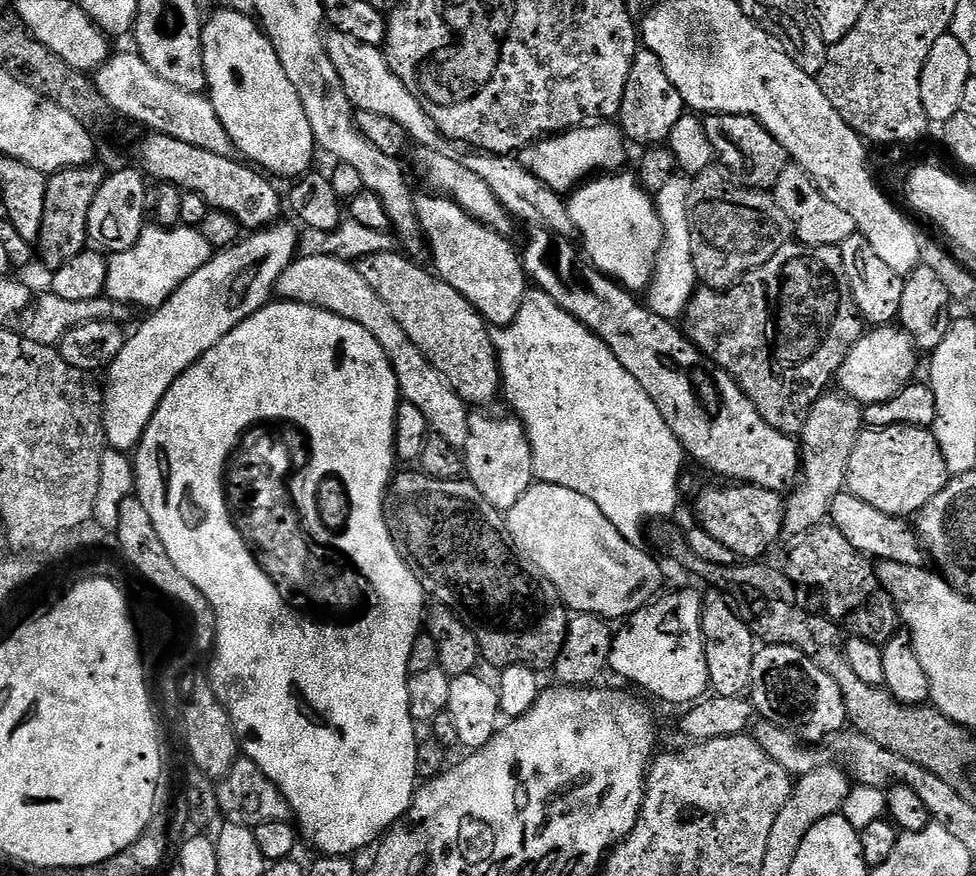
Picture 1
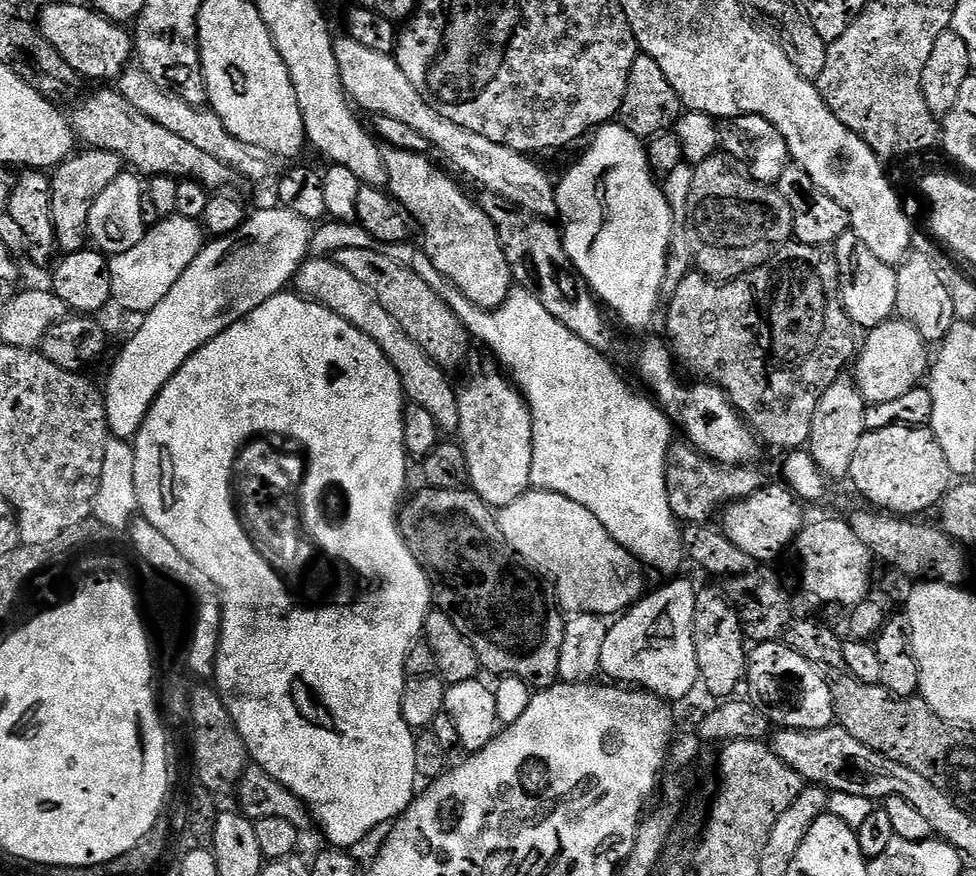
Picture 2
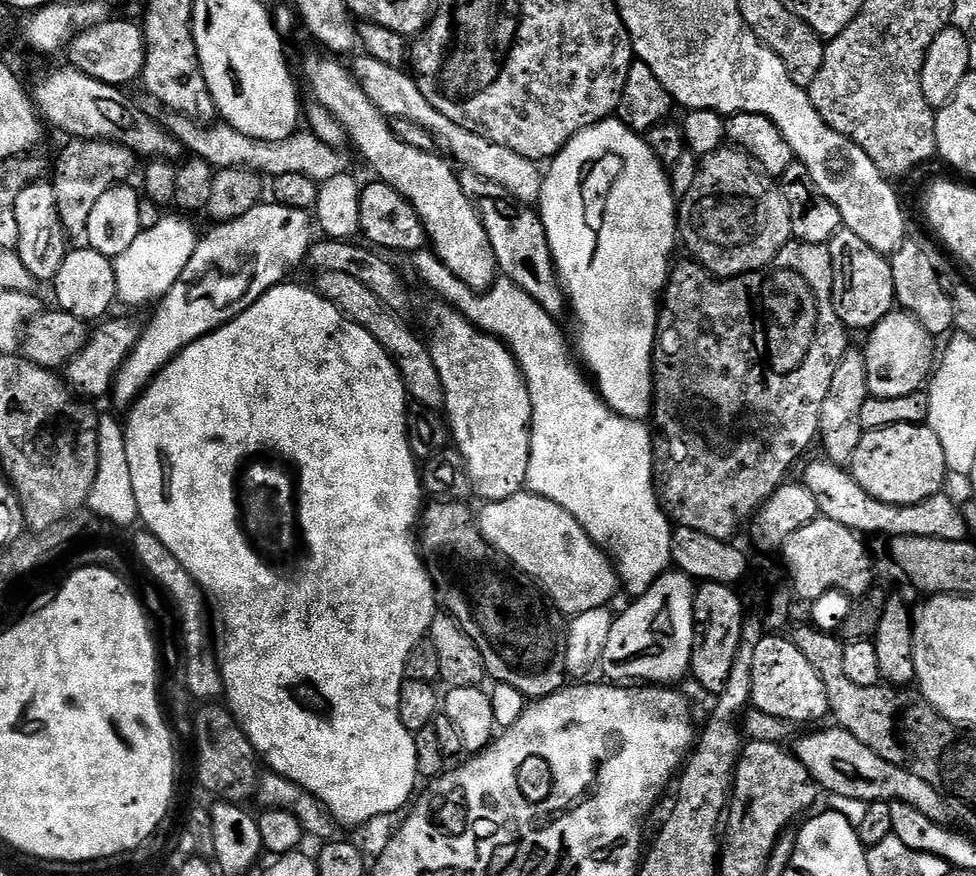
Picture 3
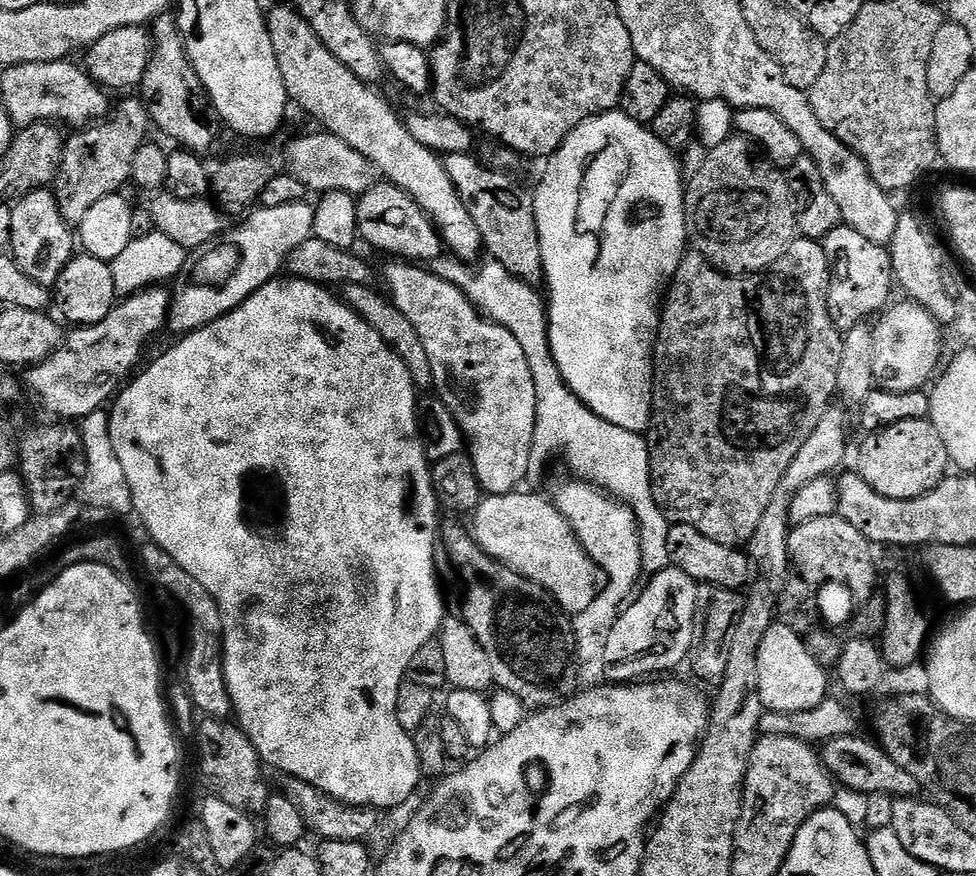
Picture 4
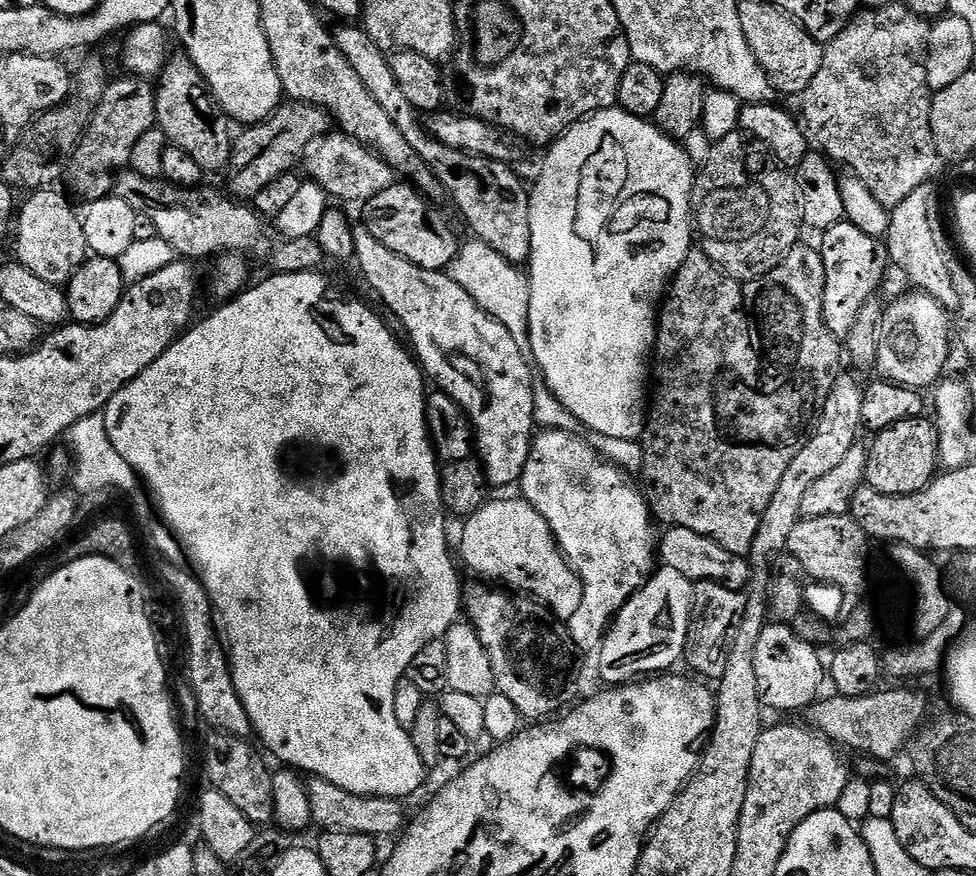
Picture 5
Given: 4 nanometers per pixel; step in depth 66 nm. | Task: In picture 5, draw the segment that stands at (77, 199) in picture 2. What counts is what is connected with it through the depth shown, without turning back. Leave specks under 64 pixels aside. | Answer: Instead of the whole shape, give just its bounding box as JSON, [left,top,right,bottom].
[66,74,157,202]

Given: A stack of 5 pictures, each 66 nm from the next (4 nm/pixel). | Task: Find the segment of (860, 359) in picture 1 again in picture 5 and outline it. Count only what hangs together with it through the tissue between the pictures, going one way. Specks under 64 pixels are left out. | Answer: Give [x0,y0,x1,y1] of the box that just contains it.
[876,290,950,390]

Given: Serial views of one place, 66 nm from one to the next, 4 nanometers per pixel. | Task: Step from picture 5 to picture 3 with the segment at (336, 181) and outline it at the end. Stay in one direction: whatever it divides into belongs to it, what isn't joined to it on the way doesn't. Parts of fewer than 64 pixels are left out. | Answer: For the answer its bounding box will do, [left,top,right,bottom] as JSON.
[162,114,350,182]

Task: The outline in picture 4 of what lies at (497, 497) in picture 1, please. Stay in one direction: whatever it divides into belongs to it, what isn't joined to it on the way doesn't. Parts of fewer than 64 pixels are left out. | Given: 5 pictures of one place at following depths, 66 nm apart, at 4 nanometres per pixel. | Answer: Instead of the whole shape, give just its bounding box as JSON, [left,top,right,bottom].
[384,262,538,496]

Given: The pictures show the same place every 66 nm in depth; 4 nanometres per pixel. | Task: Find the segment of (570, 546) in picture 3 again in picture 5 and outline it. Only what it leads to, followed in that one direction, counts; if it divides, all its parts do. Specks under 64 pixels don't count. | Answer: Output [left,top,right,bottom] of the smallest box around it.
[460,499,582,622]

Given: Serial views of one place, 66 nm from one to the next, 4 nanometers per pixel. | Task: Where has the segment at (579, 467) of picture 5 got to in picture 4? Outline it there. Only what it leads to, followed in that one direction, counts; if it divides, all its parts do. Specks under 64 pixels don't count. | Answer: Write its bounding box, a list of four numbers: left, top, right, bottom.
[550,478,642,661]

